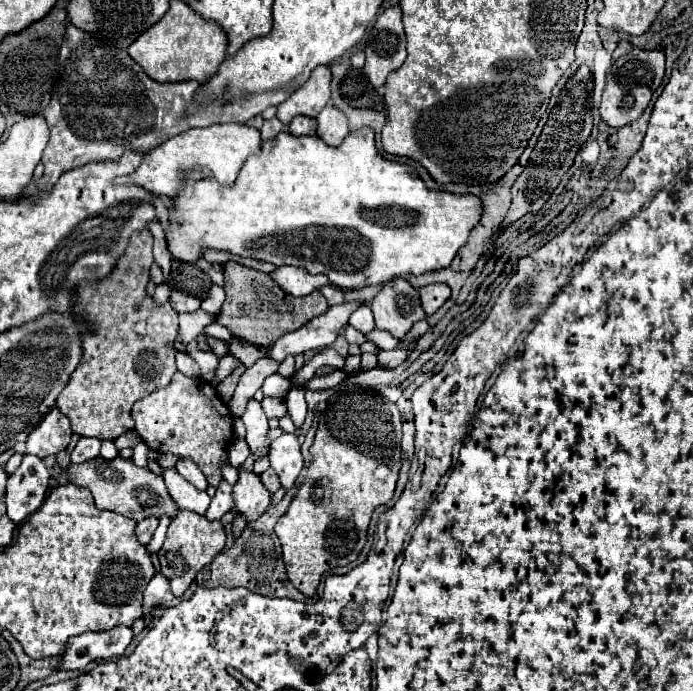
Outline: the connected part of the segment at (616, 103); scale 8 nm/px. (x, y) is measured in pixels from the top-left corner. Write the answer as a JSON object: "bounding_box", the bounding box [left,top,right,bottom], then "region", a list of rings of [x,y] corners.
{"bounding_box":[600,49,664,127],"region":[[[634,49],[628,55],[622,55],[616,59],[608,71],[606,87],[602,91],[602,101],[600,101],[600,115],[610,127],[622,127],[632,121],[636,121],[644,109],[650,105],[652,93],[658,89],[664,77],[664,53],[662,51],[642,51]]]}

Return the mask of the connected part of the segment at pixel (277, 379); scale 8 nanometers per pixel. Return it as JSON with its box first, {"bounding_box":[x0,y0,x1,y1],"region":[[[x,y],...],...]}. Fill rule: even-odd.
{"bounding_box":[261,373,292,397],"region":[[[278,373],[267,377],[261,387],[265,396],[282,397],[291,388],[292,382]]]}

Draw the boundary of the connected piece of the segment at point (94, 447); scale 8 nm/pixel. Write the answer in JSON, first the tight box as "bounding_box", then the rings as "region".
{"bounding_box":[70,437,100,463],"region":[[[84,437],[84,439],[80,439],[76,443],[76,447],[74,447],[74,451],[72,451],[70,457],[72,457],[72,463],[84,463],[88,459],[98,457],[98,453],[100,453],[100,441]]]}

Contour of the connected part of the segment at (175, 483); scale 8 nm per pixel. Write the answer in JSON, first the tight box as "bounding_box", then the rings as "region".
{"bounding_box":[162,469,210,515],"region":[[[166,469],[162,477],[166,481],[166,487],[168,487],[170,495],[174,497],[174,503],[180,509],[188,509],[188,511],[194,511],[198,515],[206,513],[206,509],[210,505],[210,497],[208,497],[206,491],[198,491],[184,477],[180,477],[176,469]]]}

